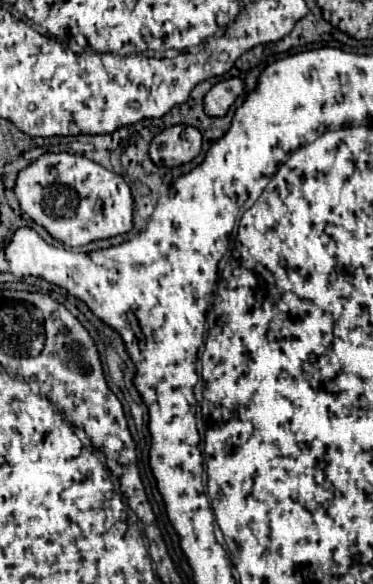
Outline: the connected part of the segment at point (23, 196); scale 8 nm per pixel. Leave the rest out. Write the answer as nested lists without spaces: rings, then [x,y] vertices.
[[[44,154],[18,174],[18,202],[52,238],[66,246],[84,246],[132,230],[134,200],[122,176],[82,154]]]

